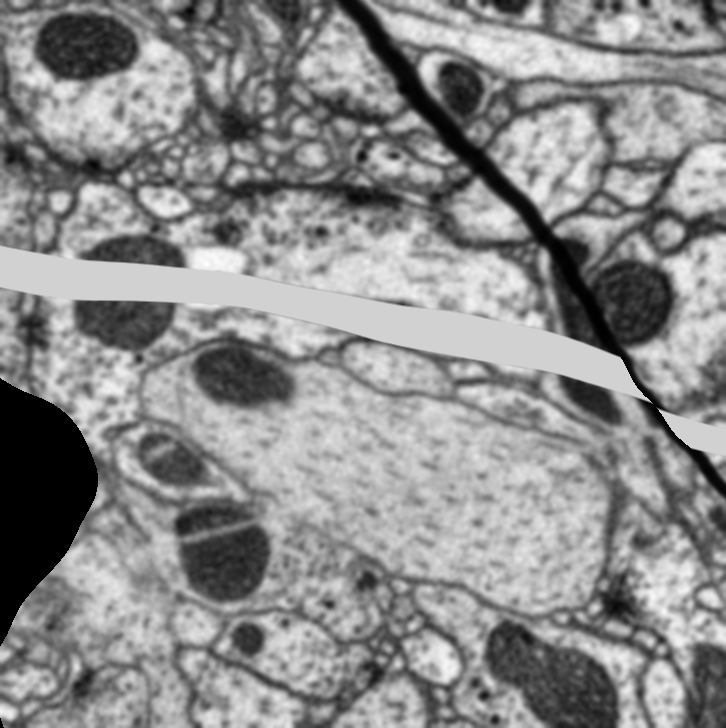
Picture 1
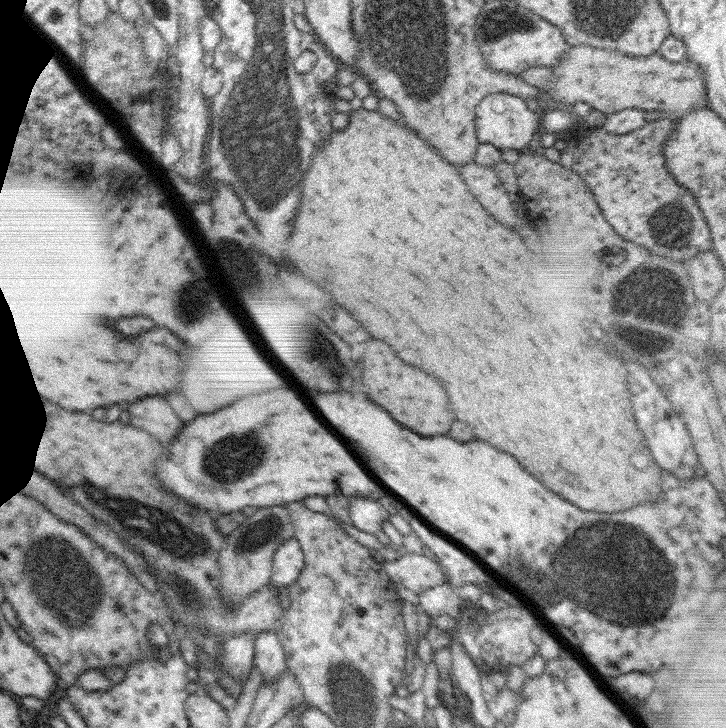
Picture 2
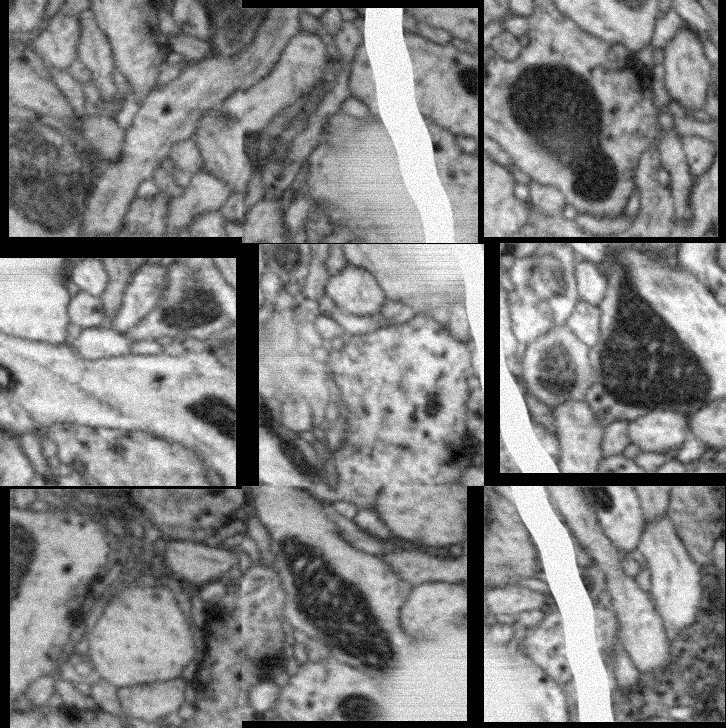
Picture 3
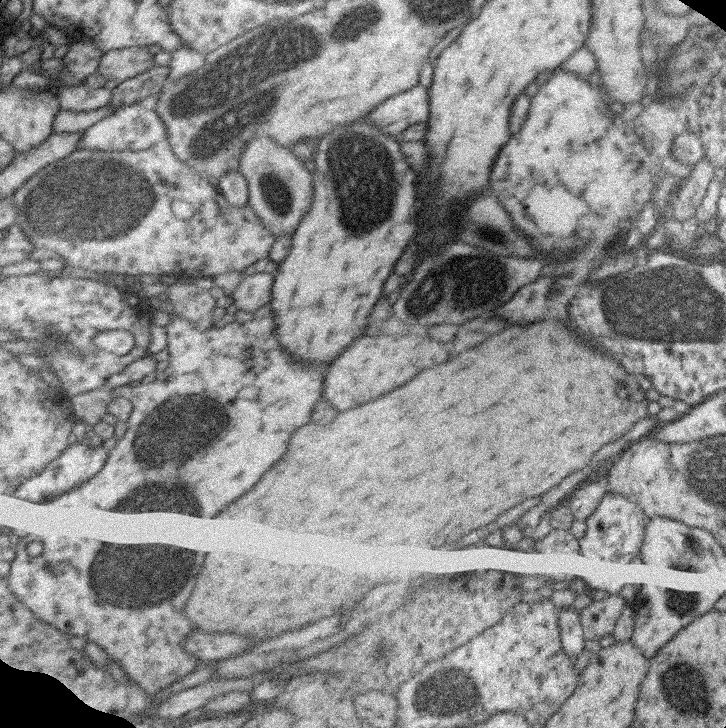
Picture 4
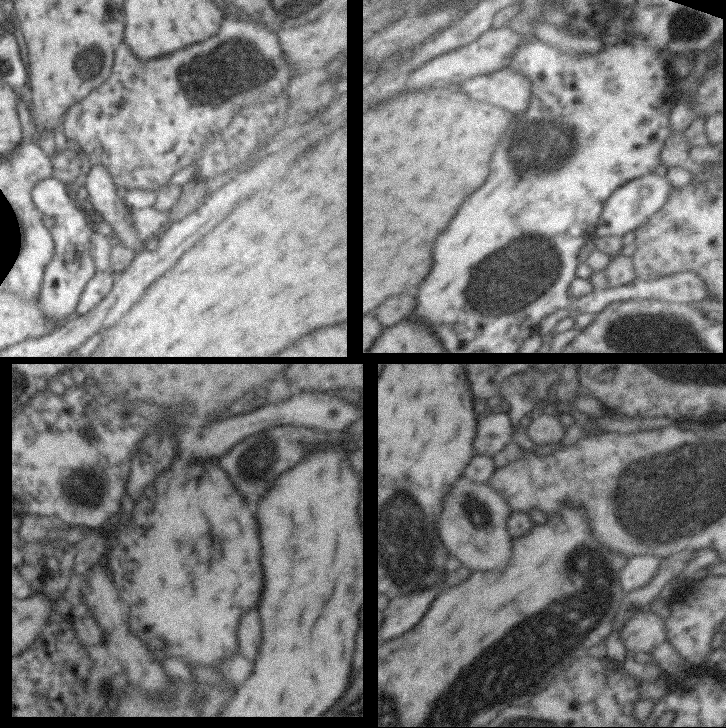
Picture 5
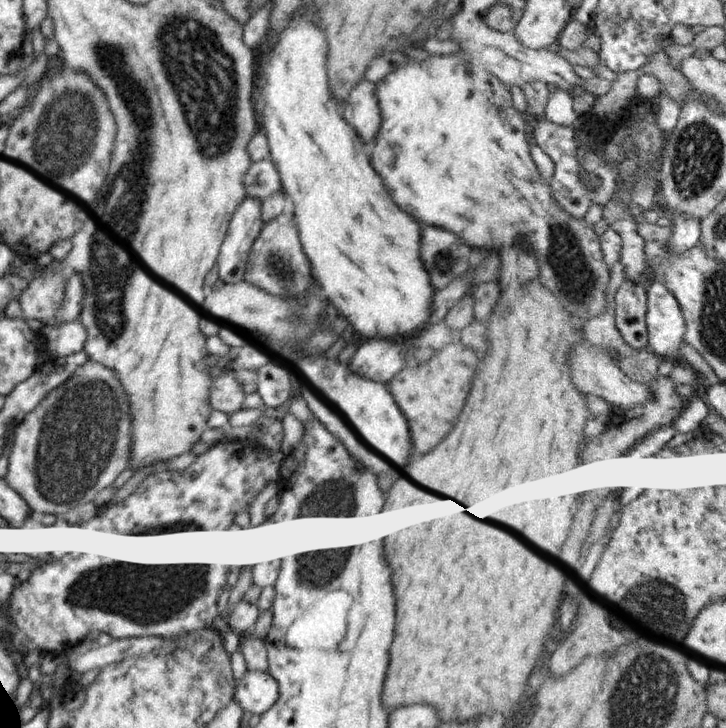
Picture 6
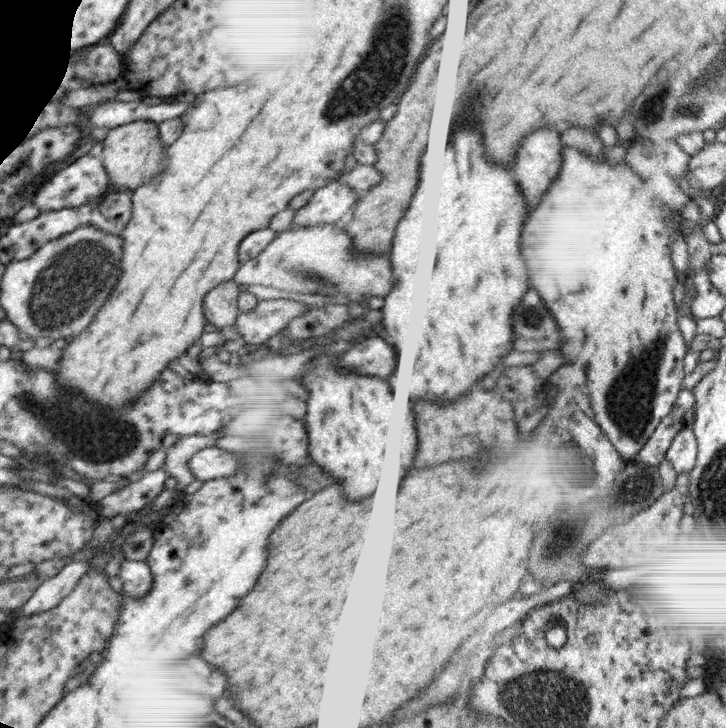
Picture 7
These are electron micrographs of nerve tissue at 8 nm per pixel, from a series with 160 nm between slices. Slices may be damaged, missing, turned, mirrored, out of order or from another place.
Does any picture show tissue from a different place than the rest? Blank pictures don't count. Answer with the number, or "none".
3

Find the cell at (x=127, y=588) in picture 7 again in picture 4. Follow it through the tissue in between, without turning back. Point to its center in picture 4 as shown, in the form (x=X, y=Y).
(x=72, y=466)

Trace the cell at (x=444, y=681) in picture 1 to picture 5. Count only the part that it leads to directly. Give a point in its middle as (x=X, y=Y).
(x=70, y=268)

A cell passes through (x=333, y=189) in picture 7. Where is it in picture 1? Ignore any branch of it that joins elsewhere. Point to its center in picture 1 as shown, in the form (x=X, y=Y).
(x=636, y=187)

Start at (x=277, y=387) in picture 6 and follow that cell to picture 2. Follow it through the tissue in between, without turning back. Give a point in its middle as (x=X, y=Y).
(x=367, y=516)

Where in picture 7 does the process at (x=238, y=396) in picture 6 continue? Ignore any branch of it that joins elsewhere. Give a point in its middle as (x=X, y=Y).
(x=219, y=308)

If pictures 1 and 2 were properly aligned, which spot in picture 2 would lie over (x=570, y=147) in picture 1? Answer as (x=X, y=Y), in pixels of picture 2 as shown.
(x=166, y=473)

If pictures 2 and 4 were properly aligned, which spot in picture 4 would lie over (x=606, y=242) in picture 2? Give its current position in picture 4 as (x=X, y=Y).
(x=463, y=620)

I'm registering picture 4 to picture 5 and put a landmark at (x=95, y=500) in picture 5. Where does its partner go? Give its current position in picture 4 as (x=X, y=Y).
(x=654, y=281)

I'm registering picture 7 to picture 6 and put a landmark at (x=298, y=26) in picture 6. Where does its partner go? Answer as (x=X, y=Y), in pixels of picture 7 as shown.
(x=514, y=33)

